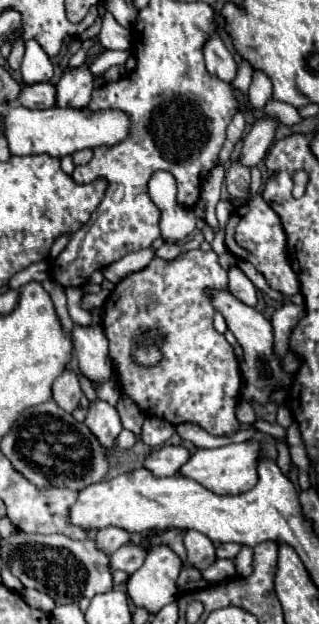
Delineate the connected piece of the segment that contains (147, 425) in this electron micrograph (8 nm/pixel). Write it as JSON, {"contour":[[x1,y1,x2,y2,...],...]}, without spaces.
{"contour":[[146,417,142,425,142,441,150,447,164,445,174,433,176,433,176,427,158,417]]}

